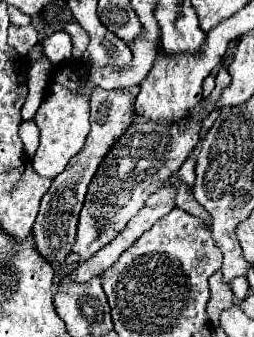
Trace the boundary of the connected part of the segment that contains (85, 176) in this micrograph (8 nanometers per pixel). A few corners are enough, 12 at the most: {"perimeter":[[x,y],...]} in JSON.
{"perimeter":[[130,90],[90,94],[92,130],[40,202],[36,250],[64,264],[88,184],[132,124]]}

